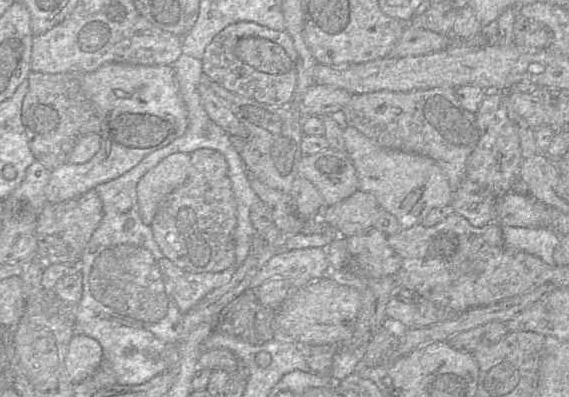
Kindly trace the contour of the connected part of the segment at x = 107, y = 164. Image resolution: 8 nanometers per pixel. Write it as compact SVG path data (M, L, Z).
M106 63L97 70L78 74L78 80L94 105L100 119L101 146L94 157L83 164L65 163L51 171L45 187L47 202L58 204L76 198L99 184L120 177L135 167L146 155L182 136L188 128L188 113L172 65L133 65Z

